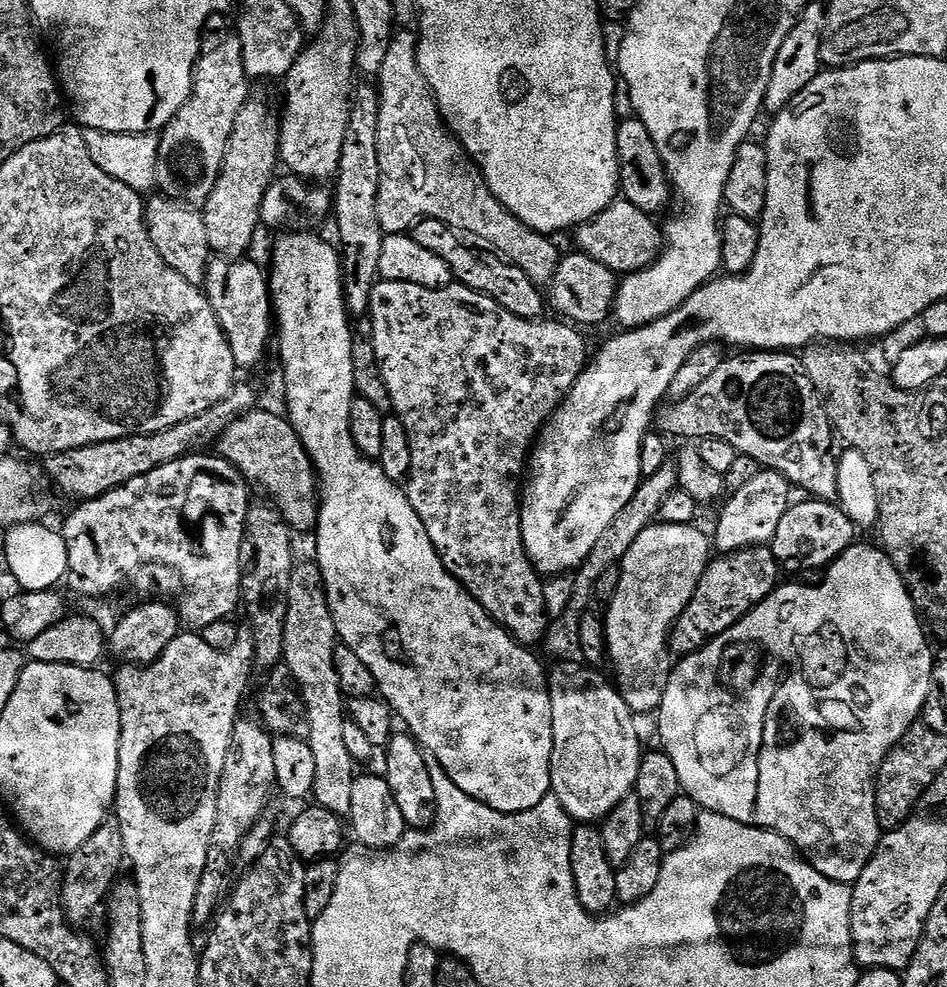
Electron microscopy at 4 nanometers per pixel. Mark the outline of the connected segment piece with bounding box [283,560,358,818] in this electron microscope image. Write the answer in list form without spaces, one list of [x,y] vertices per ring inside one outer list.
[[[308,560],[297,563],[291,574],[287,599],[286,631],[283,638],[283,663],[291,671],[307,710],[310,734],[307,741],[314,757],[314,786],[311,799],[330,814],[347,818],[350,814],[350,797],[358,775],[356,761],[346,748],[343,727],[347,720],[346,702],[334,667],[334,654],[338,637],[330,614],[324,580],[317,565]]]

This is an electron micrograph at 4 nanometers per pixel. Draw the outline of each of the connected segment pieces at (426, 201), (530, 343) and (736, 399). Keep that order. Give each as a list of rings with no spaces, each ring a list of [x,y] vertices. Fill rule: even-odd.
[[[397,31],[393,35],[390,42],[390,50],[386,50],[386,62],[382,62],[382,70],[378,77],[378,91],[380,93],[380,113],[378,114],[378,166],[380,167],[380,189],[378,190],[378,222],[382,226],[382,230],[386,234],[404,234],[411,229],[413,224],[419,220],[441,220],[446,222],[452,228],[457,228],[463,232],[469,232],[472,236],[477,238],[489,248],[492,248],[499,256],[504,257],[508,263],[518,266],[518,270],[522,270],[534,283],[541,286],[547,286],[552,283],[554,274],[558,270],[560,261],[562,259],[562,252],[556,249],[556,244],[551,235],[535,232],[530,226],[526,226],[514,215],[510,210],[506,210],[506,206],[502,206],[502,202],[498,202],[498,198],[490,190],[490,186],[484,180],[484,175],[480,172],[480,167],[476,161],[468,155],[467,150],[462,147],[452,129],[444,123],[444,117],[440,115],[440,108],[436,105],[436,95],[432,93],[432,87],[426,82],[426,78],[420,69],[418,62],[418,54],[416,53],[416,46],[418,40],[415,35],[412,36],[408,32]]]
[[[380,280],[374,286],[368,310],[372,321],[374,354],[378,358],[378,366],[386,382],[386,390],[390,390],[392,412],[402,422],[402,426],[406,426],[406,434],[410,438],[412,475],[406,481],[408,501],[414,506],[418,518],[422,518],[422,526],[426,526],[426,534],[430,534],[430,542],[434,542],[436,553],[444,563],[444,569],[484,607],[484,611],[501,628],[507,630],[509,636],[525,646],[539,645],[547,634],[550,617],[544,601],[544,580],[536,571],[535,564],[528,559],[522,542],[520,529],[522,477],[525,475],[530,453],[541,428],[552,419],[552,415],[556,413],[560,403],[567,398],[568,391],[586,367],[583,338],[576,333],[579,331],[571,323],[561,322],[556,318],[523,320],[510,314],[510,310],[506,310],[498,301],[491,300],[489,296],[483,296],[481,292],[475,292],[472,288],[465,288],[459,282],[453,282],[446,288],[427,288],[414,286],[410,282]]]
[[[748,350],[736,355],[740,356],[724,359],[694,394],[665,403],[654,417],[655,427],[665,437],[681,436],[684,442],[722,438],[734,446],[737,454],[754,458],[765,469],[782,474],[789,485],[797,484],[809,497],[835,501],[838,456],[832,453],[832,419],[799,355],[788,350]]]

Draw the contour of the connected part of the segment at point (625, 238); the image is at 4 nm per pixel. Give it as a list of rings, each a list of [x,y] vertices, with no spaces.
[[[617,198],[613,204],[593,220],[579,225],[575,229],[575,247],[585,252],[594,262],[602,262],[617,274],[631,274],[641,272],[643,268],[650,267],[654,261],[660,259],[661,251],[666,243],[661,225],[655,224],[649,213],[638,210],[629,200]]]

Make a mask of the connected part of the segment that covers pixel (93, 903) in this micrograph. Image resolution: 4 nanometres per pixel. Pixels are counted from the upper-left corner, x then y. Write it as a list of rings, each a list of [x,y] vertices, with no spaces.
[[[115,818],[104,821],[78,850],[74,850],[67,857],[62,868],[64,885],[60,891],[60,900],[64,904],[64,914],[68,917],[68,923],[73,926],[84,926],[88,919],[100,908],[100,903],[109,899],[110,893],[121,879],[120,867],[126,864],[124,855],[124,843],[122,842],[122,830]]]

